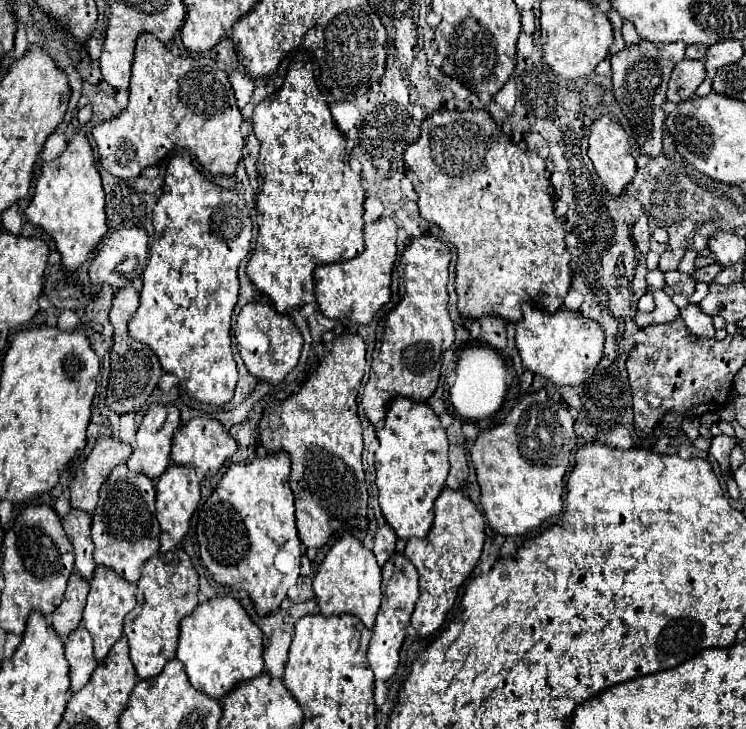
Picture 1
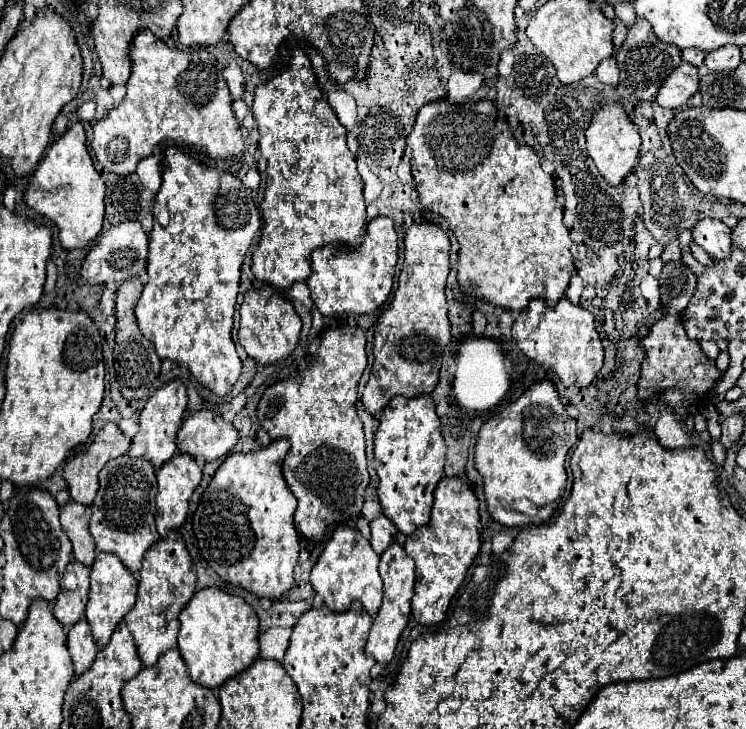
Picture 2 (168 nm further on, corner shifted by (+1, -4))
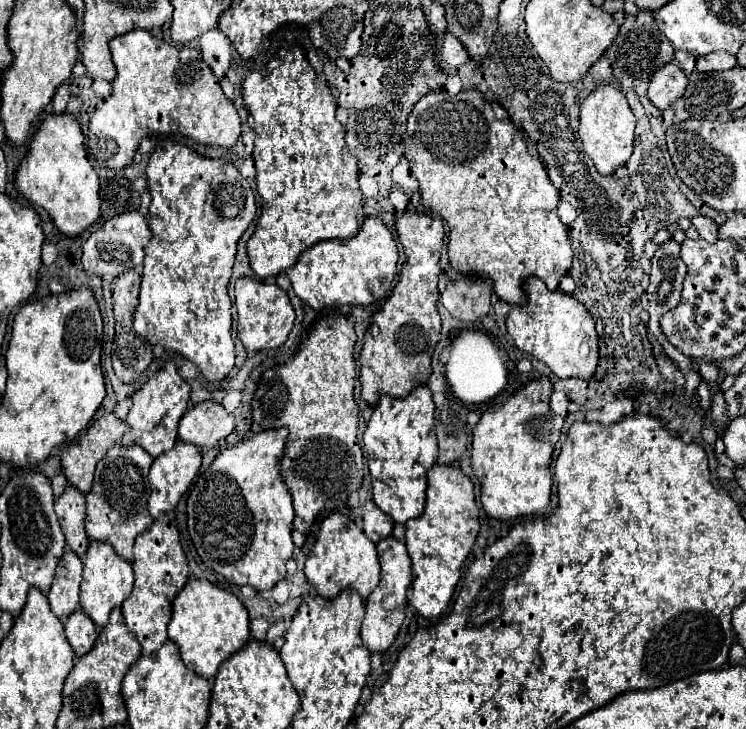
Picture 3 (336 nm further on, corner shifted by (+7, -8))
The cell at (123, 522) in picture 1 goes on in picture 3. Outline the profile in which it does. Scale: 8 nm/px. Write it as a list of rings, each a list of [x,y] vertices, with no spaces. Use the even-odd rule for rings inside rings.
[[[114,445],[108,449],[102,461],[96,465],[92,491],[86,495],[86,535],[88,539],[104,541],[114,547],[118,555],[132,561],[132,545],[134,539],[146,531],[154,519],[146,509],[150,497],[150,483],[148,483],[148,469],[152,465],[152,457],[136,445],[124,447]]]

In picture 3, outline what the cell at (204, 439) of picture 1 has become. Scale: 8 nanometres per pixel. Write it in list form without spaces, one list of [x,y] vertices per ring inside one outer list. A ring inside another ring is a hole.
[[[216,401],[196,403],[184,413],[178,427],[178,439],[198,447],[216,447],[234,429],[234,415]]]

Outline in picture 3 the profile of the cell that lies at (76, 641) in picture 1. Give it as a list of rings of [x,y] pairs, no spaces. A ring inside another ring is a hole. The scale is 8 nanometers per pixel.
[[[82,609],[74,611],[66,619],[64,627],[66,627],[66,637],[78,657],[82,657],[84,653],[88,653],[92,649],[92,645],[98,637],[98,627],[92,623],[92,619],[88,619],[88,615]]]

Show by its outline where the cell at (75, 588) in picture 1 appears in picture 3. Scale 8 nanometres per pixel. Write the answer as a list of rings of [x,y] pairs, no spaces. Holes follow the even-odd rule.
[[[66,549],[58,563],[54,583],[48,591],[50,607],[60,619],[66,619],[70,613],[78,609],[80,581],[82,581],[82,557]]]

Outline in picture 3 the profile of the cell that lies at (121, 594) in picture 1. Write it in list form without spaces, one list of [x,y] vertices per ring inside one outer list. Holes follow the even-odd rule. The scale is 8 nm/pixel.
[[[90,541],[88,551],[84,553],[84,573],[80,583],[80,605],[84,613],[102,629],[108,621],[108,615],[114,607],[120,607],[122,601],[130,595],[134,587],[134,573],[132,565],[126,559],[120,559],[108,543],[96,543]]]

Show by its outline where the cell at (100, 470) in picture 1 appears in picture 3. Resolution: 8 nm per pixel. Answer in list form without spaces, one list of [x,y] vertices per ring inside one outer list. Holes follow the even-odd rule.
[[[106,413],[96,419],[86,431],[82,431],[70,445],[62,451],[62,467],[68,483],[82,493],[92,487],[94,467],[114,447],[126,431],[126,421],[120,421],[114,413]]]

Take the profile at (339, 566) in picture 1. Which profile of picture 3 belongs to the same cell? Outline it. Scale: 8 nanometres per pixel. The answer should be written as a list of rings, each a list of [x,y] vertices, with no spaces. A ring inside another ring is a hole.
[[[330,513],[320,525],[316,543],[306,559],[304,573],[324,599],[334,599],[344,587],[354,587],[362,599],[366,599],[380,579],[376,545],[364,535],[362,527],[352,517],[344,513]]]

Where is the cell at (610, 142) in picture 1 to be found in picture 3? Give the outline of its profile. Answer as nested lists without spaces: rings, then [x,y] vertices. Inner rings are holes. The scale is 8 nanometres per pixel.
[[[600,85],[580,105],[580,139],[587,155],[592,157],[596,169],[602,175],[614,173],[620,165],[626,165],[626,161],[632,155],[632,143],[634,143],[634,127],[636,119],[630,111],[630,105],[622,91],[618,91],[614,85]]]

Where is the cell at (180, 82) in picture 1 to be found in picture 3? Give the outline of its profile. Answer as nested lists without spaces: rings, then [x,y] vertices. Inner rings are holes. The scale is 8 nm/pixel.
[[[134,29],[126,35],[116,35],[110,39],[110,51],[118,75],[112,81],[110,97],[92,113],[88,125],[88,147],[98,165],[108,169],[122,169],[132,163],[138,143],[144,135],[169,135],[173,129],[204,145],[232,147],[240,137],[240,117],[234,103],[222,93],[218,79],[212,69],[204,63],[200,51],[186,45],[170,45],[164,39],[156,39],[146,29]]]

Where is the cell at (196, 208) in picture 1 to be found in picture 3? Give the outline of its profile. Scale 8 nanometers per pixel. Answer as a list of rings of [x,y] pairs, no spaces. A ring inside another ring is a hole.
[[[160,139],[154,153],[150,155],[148,167],[148,189],[152,191],[149,205],[149,227],[154,233],[146,247],[140,303],[134,313],[134,331],[148,339],[150,345],[162,343],[168,351],[178,351],[194,365],[206,381],[222,381],[234,369],[234,341],[230,337],[230,297],[226,295],[228,279],[232,277],[232,265],[236,257],[236,243],[248,229],[256,215],[256,201],[250,183],[240,171],[222,159],[210,159],[184,143]]]

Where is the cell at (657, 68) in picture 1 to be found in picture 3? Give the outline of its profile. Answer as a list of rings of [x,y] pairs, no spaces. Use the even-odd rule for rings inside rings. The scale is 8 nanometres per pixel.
[[[640,11],[638,15],[626,15],[626,21],[620,27],[618,37],[608,47],[606,53],[608,53],[608,59],[612,63],[614,77],[618,81],[622,81],[628,75],[632,79],[644,79],[644,81],[648,81],[652,77],[654,69],[666,65],[674,57],[674,47],[668,43],[668,39],[664,39],[664,35],[660,33],[660,29],[656,27],[654,15],[650,11]]]

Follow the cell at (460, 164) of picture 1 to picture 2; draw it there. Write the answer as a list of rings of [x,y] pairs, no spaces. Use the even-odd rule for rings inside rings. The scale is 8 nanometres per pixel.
[[[446,101],[428,103],[418,111],[414,129],[410,131],[406,141],[410,143],[410,149],[412,149],[412,157],[410,157],[412,159],[412,175],[414,175],[414,183],[416,183],[416,191],[420,195],[422,207],[444,217],[450,225],[452,233],[456,235],[458,243],[460,243],[460,251],[458,251],[458,285],[460,285],[460,289],[466,295],[472,295],[480,301],[488,301],[488,303],[498,305],[498,307],[508,309],[508,311],[526,309],[530,299],[542,299],[548,307],[556,305],[564,297],[564,291],[566,291],[570,275],[572,275],[572,271],[570,271],[572,241],[568,237],[566,225],[562,223],[562,205],[556,203],[554,179],[540,169],[540,157],[536,155],[536,151],[532,147],[528,147],[526,143],[520,143],[512,137],[506,119],[500,117],[494,103],[490,103],[490,101],[474,101],[474,103],[462,103],[462,105],[448,105]]]

